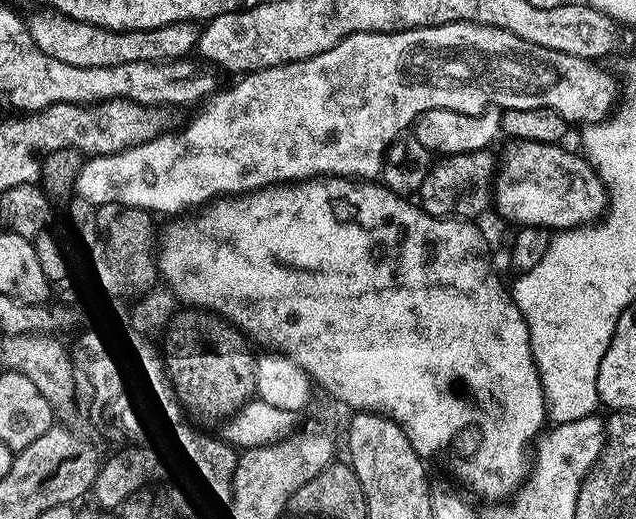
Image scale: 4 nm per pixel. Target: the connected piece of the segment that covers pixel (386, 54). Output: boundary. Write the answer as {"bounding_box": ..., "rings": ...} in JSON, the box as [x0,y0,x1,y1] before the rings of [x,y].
{"bounding_box":[75,20,531,212],"rings":[[[459,20],[456,24],[438,24],[432,28],[406,28],[403,32],[358,32],[317,54],[313,58],[298,60],[292,64],[282,64],[272,68],[262,68],[259,72],[248,72],[236,82],[232,88],[224,87],[214,93],[206,101],[205,107],[191,122],[184,132],[175,132],[172,136],[160,134],[141,146],[126,148],[124,152],[109,154],[108,156],[93,156],[84,163],[77,182],[75,192],[81,198],[93,202],[97,206],[115,204],[125,208],[143,208],[146,212],[179,212],[182,208],[194,209],[196,206],[206,205],[212,200],[229,198],[234,194],[255,192],[258,188],[267,188],[273,184],[308,180],[317,176],[345,176],[348,178],[375,178],[383,171],[387,147],[414,125],[415,119],[425,110],[444,108],[457,110],[461,114],[475,116],[485,108],[492,106],[502,110],[516,108],[529,110],[531,104],[531,45],[525,38],[517,38],[517,34],[509,34],[509,30],[501,30],[497,26],[484,24],[470,24]]]}

